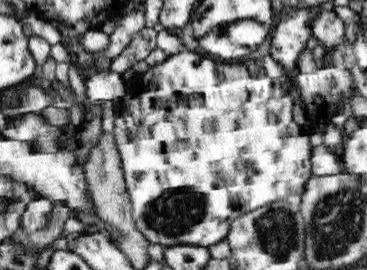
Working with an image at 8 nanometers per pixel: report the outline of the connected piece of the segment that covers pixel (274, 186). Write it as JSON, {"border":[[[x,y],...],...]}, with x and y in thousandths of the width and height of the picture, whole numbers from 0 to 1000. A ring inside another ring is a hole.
{"border":[[[504,185],[463,211],[452,207],[439,233],[403,256],[379,293],[390,311],[387,333],[376,348],[341,348],[327,367],[330,426],[313,444],[308,489],[330,563],[346,707],[357,733],[360,822],[403,904],[436,904],[447,922],[480,919],[485,907],[550,911],[569,922],[594,896],[616,893],[629,819],[643,807],[698,770],[774,741],[790,719],[823,722],[834,667],[853,648],[845,607],[847,537],[842,496],[809,463],[796,433],[798,363],[787,348],[793,289],[779,274],[771,285],[736,289],[725,278],[714,233],[698,222],[602,230]]]}

